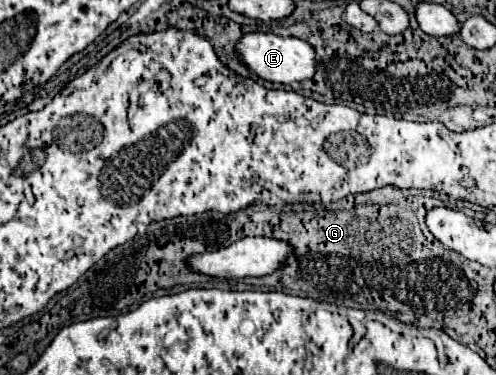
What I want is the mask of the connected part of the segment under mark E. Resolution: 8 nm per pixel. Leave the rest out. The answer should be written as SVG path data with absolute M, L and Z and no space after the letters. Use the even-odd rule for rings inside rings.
M246 33L236 43L236 55L242 65L256 73L264 81L294 83L304 81L316 71L316 53L310 43L296 37L280 37L274 33Z

